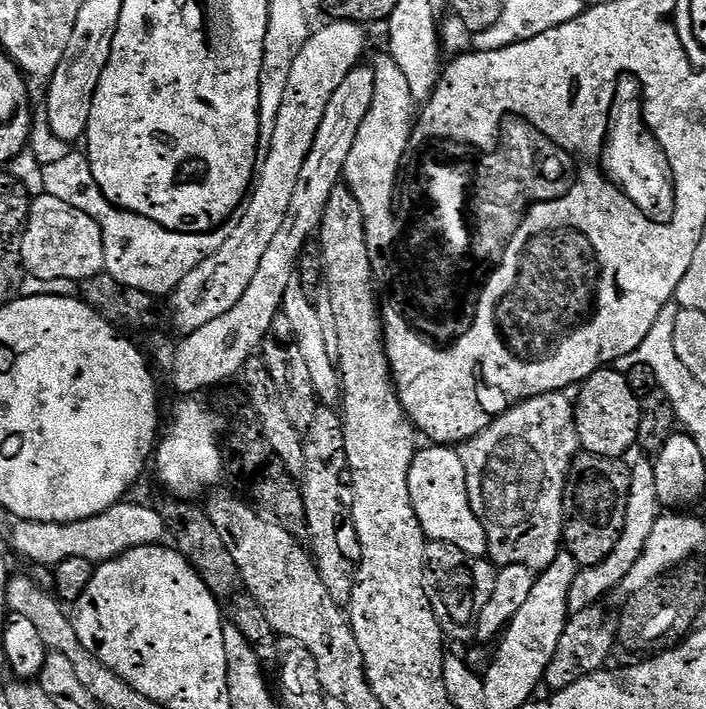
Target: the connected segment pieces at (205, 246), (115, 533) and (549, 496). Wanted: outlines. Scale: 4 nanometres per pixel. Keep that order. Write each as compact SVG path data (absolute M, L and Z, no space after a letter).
M72 150L68 157L45 167L43 171L47 195L62 198L62 202L74 205L98 222L104 243L104 272L113 276L123 288L142 290L156 298L163 292L170 294L182 278L190 274L190 270L222 246L225 238L223 231L171 232L150 218L117 208L102 194L98 182L94 182L94 174L83 151Z
M121 502L102 514L82 518L78 522L34 522L21 520L12 532L12 540L32 560L55 566L66 558L86 558L93 566L113 560L132 548L147 544L164 544L169 539L166 522L156 513L155 507Z
M567 391L546 392L538 394L529 400L522 400L504 411L501 416L490 422L474 438L464 441L459 445L458 451L462 458L462 466L466 470L466 490L470 498L470 504L474 514L484 524L488 534L488 556L493 565L503 566L506 564L521 564L533 570L543 570L551 566L554 558L562 551L564 538L564 487L568 484L568 472L572 469L572 462L581 451L580 439L576 433L576 406L573 397Z

